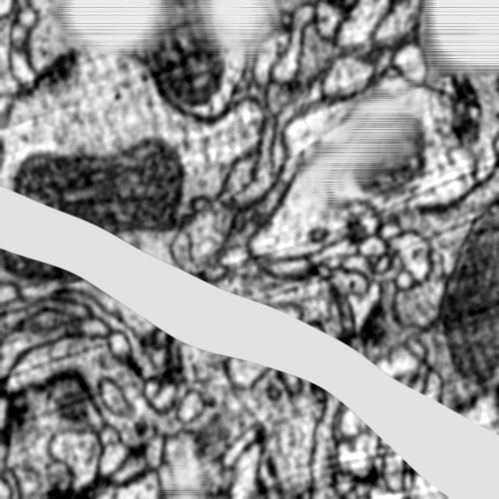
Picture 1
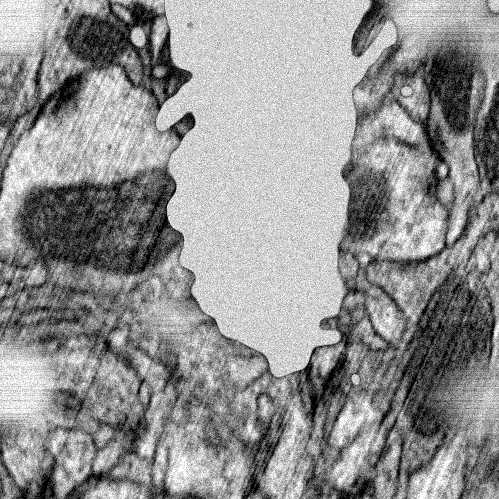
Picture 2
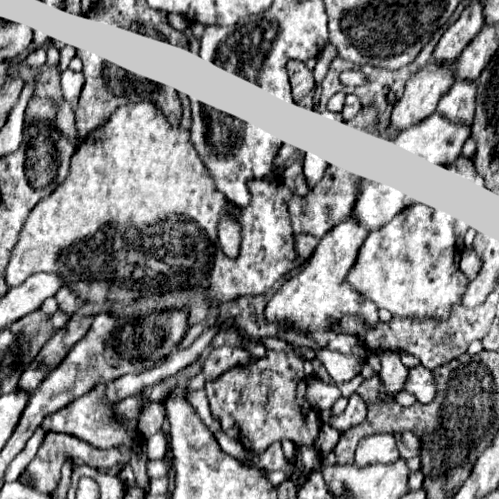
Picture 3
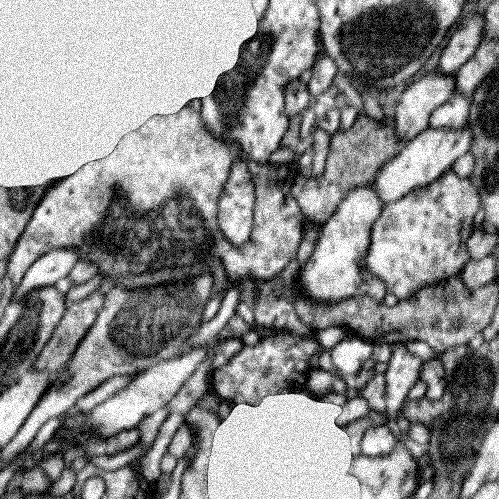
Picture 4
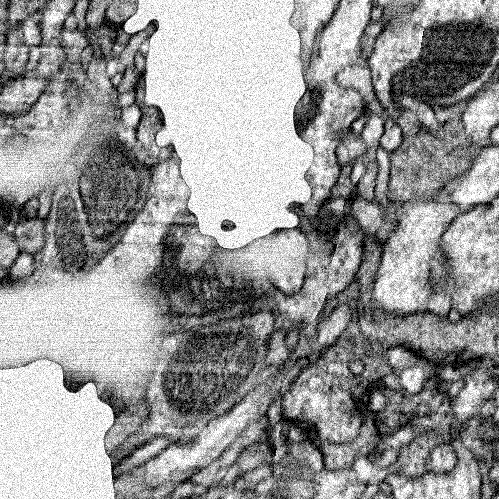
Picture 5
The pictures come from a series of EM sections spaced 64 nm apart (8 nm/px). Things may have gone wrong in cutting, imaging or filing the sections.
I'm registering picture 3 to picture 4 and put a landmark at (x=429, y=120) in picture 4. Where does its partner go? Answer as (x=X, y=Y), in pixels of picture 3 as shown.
(x=437, y=100)

